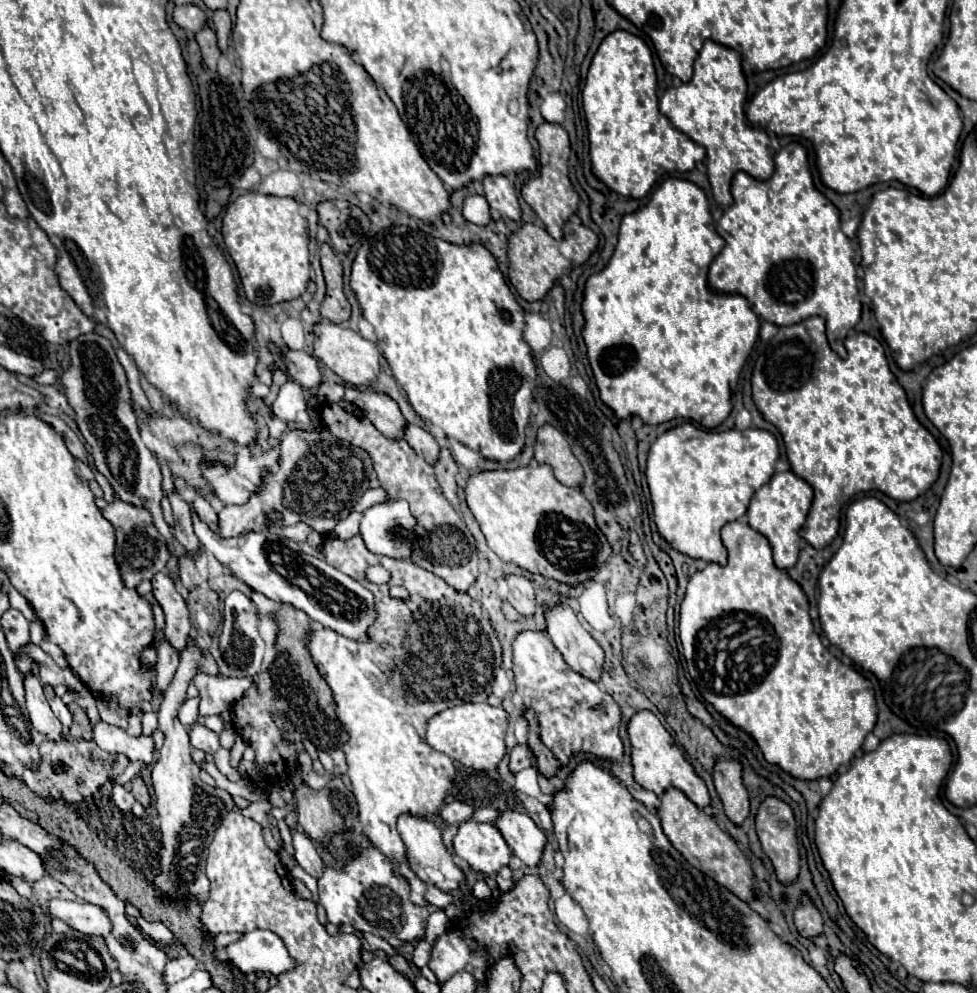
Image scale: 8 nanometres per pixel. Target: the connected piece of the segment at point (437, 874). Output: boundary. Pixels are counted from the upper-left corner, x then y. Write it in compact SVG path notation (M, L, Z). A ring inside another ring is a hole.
M401 814L401 818L397 820L397 828L399 828L401 840L405 842L411 870L413 870L425 884L433 884L433 886L441 888L443 892L459 890L459 888L465 884L465 874L463 874L463 870L453 862L453 854L445 848L443 840L441 840L441 830L439 830L431 820L417 818L417 816L411 816L411 814Z

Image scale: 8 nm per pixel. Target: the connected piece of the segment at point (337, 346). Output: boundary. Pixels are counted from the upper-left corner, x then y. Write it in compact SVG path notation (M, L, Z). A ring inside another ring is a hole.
M321 320L315 326L315 356L331 368L335 374L339 374L345 382L353 384L355 388L365 388L371 386L373 380L379 376L381 366L379 366L379 348L375 342L365 340L351 328L343 328L339 324L333 324L329 320Z

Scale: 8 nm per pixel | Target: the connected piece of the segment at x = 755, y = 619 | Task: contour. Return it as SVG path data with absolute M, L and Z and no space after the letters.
M733 520L721 528L721 538L729 550L729 562L725 566L709 562L703 570L695 572L681 602L679 636L689 674L705 702L713 704L731 724L749 732L769 762L803 780L833 776L843 766L849 766L877 722L873 684L823 646L809 616L809 600L803 588L787 570L775 566L769 540L763 534L747 522Z

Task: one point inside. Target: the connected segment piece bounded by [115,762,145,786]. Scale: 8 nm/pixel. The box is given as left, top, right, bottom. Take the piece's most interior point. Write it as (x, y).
(133, 768)

